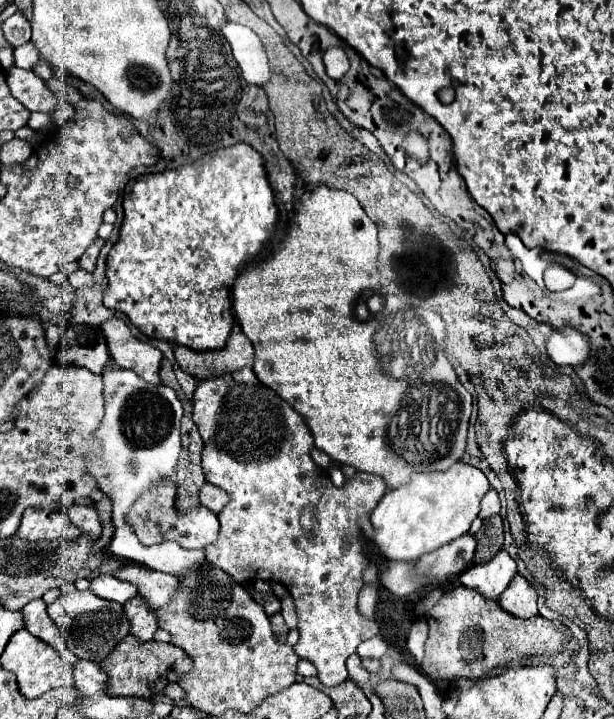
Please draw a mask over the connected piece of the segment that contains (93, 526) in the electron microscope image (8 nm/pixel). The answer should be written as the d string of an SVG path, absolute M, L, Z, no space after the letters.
M71 505L71 507L65 509L65 513L73 521L73 525L81 529L81 533L89 535L91 541L97 541L101 537L103 527L101 527L101 523L97 519L97 513L91 505Z

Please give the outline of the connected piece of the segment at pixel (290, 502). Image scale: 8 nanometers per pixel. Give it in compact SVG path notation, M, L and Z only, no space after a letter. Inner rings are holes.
M241 369L199 381L193 397L193 421L205 443L201 453L205 479L231 495L231 503L219 513L219 537L215 543L205 547L207 561L229 573L241 585L251 585L259 579L285 585L295 599L299 621L297 629L301 637L293 647L295 653L299 659L307 659L317 667L317 677L325 687L343 683L349 677L345 667L347 657L355 653L359 643L379 633L377 621L363 617L357 609L357 595L363 587L361 573L367 563L359 543L361 529L357 519L371 513L377 501L385 495L387 487L383 489L383 479L371 473L355 473L353 479L347 479L345 487L335 487L329 473L317 467L309 455L313 435L305 419L287 401L281 401L273 391L265 389L253 369ZM265 421L273 429L271 433L263 431Z

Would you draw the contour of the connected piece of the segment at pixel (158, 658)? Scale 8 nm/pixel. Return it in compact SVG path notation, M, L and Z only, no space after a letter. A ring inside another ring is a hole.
M127 635L101 663L101 669L107 673L109 683L107 683L107 693L109 695L133 695L133 697L143 697L151 699L153 695L161 695L165 685L173 679L177 679L181 673L189 671L193 661L175 645L171 643L157 643L157 641L147 641L139 643L133 635Z

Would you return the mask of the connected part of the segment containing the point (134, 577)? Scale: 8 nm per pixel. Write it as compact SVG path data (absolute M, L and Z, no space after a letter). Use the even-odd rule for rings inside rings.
M126 563L118 568L114 575L121 581L133 583L151 609L167 605L179 587L179 579L175 575L153 571L141 563Z

